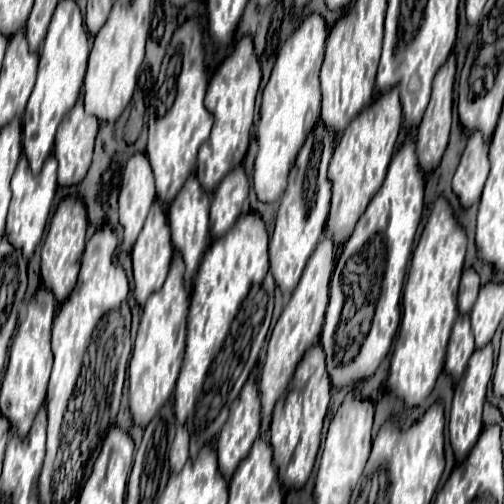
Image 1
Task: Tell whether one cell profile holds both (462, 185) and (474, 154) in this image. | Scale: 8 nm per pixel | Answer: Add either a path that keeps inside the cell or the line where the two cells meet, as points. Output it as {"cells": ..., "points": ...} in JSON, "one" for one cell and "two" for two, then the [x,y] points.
{"cells":"one","points":[[477,174]]}

